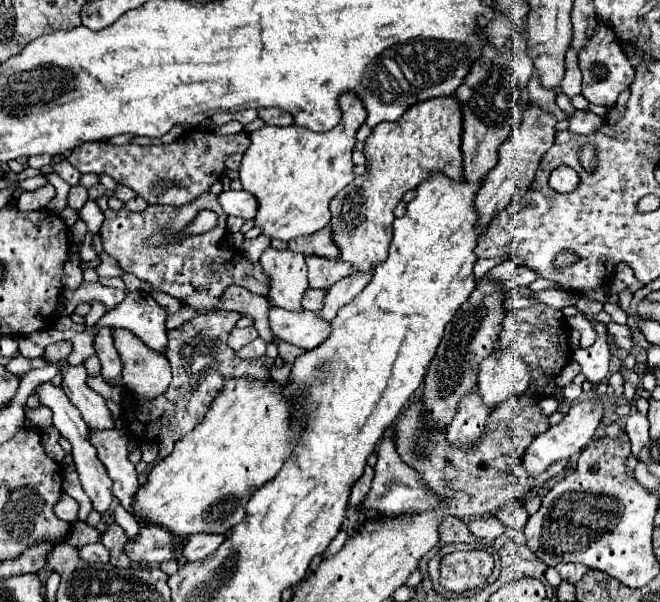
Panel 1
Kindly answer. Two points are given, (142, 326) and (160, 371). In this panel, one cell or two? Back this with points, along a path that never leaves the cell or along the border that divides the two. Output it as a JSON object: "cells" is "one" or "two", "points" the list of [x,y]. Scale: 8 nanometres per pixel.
{"cells":"two","points":[[112,329],[129,329],[141,338],[150,349],[164,354]]}

